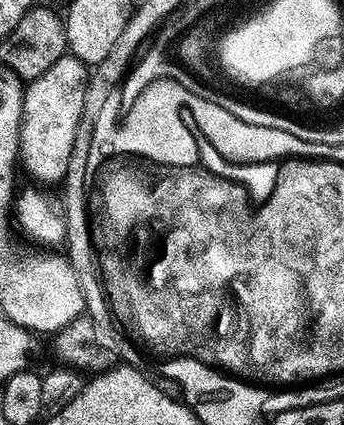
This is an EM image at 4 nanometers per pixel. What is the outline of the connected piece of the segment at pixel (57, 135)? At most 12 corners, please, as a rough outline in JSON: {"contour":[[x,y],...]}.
{"contour":[[65,54],[25,87],[22,164],[63,181],[89,65]]}

